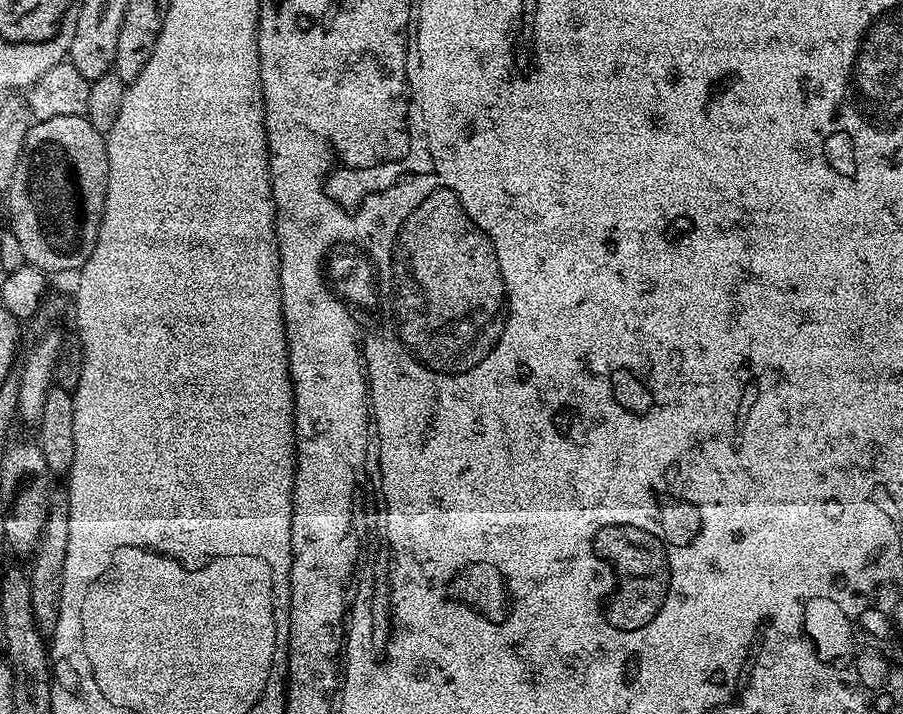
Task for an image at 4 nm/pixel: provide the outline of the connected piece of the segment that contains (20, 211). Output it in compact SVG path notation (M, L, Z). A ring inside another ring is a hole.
M87 115L35 121L26 134L26 142L22 146L18 166L14 170L14 178L6 193L8 216L12 219L10 230L22 245L25 261L41 268L46 274L75 273L79 270L94 250L107 189L108 142L105 133L90 126Z

